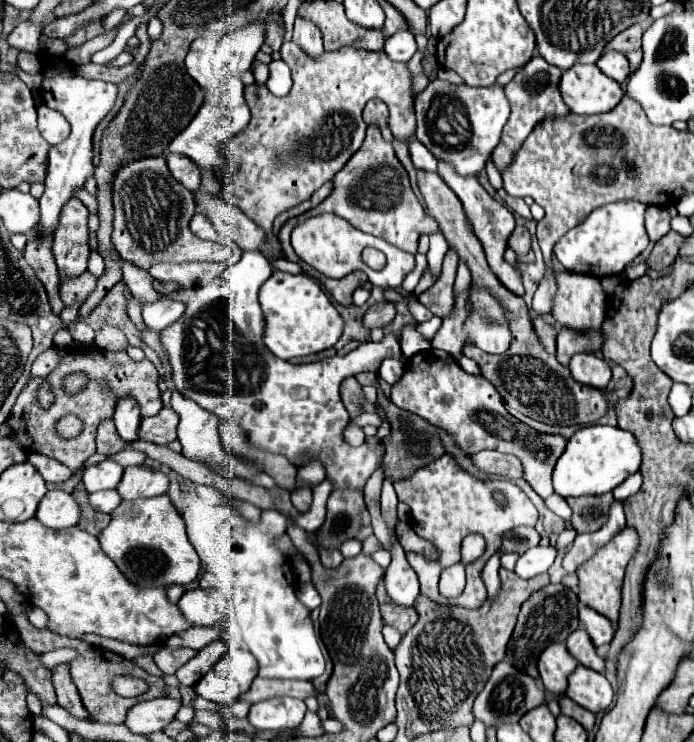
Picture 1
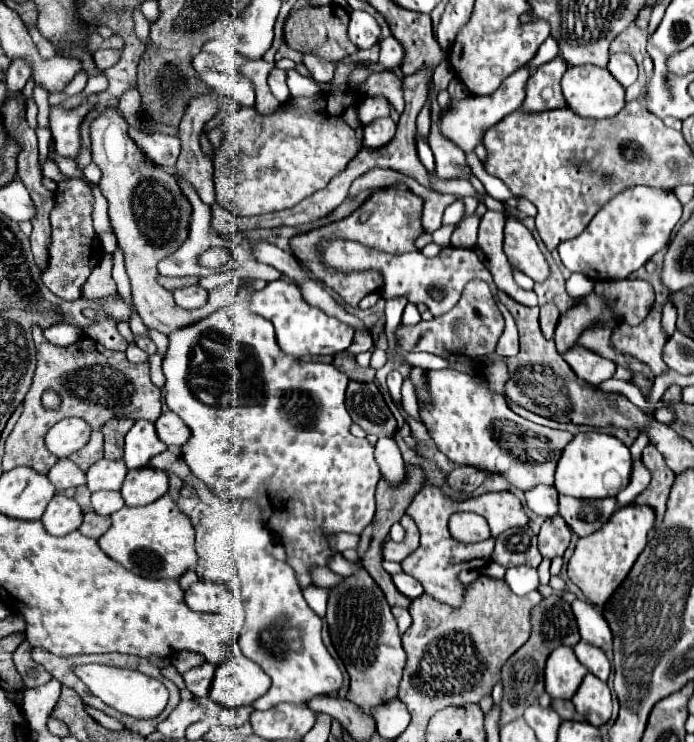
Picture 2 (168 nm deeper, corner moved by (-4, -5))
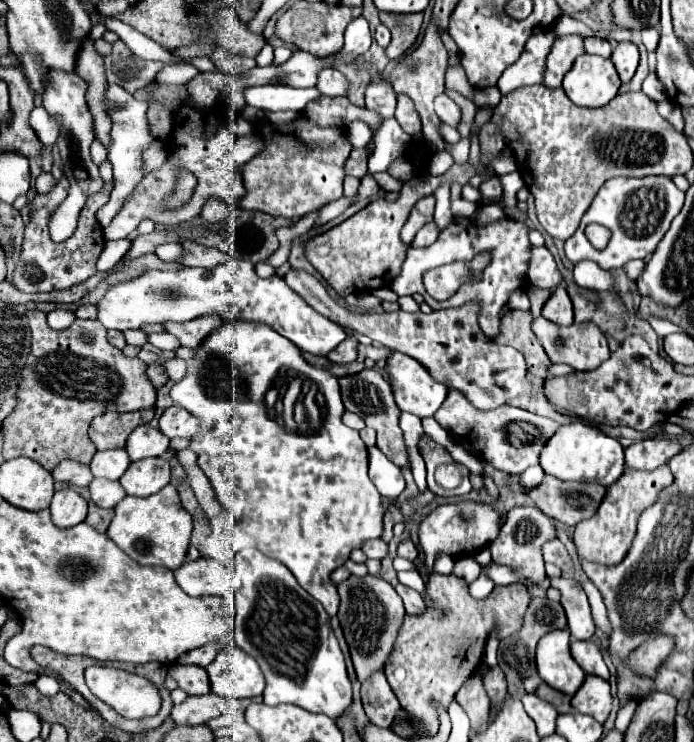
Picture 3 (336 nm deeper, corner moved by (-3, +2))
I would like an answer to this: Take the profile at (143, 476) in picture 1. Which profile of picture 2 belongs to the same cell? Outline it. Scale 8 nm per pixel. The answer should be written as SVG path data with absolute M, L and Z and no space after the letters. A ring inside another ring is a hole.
M150 466L128 470L120 492L128 506L146 506L168 492L168 476L164 470Z

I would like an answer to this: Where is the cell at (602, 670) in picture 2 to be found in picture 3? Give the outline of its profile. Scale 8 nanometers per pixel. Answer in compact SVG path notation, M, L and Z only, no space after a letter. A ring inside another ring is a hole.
M571 641L571 655L585 673L609 679L609 669L603 661L601 649L593 641Z

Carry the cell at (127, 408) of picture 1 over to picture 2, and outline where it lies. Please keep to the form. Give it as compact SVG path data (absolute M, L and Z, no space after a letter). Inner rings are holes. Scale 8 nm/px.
M136 420L136 424L126 434L124 462L128 468L144 468L150 458L166 450L166 444L156 436L154 424L148 420Z

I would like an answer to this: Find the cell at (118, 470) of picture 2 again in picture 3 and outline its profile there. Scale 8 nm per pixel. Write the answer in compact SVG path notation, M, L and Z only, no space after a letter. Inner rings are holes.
M109 449L109 451L97 451L91 461L91 473L95 477L117 481L129 467L129 455L125 449Z

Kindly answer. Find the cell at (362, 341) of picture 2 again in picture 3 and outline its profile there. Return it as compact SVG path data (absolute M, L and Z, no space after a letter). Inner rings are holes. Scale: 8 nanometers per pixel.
M347 337L341 345L337 345L337 349L333 349L327 357L333 363L351 363L357 359L357 345L359 341L355 337Z

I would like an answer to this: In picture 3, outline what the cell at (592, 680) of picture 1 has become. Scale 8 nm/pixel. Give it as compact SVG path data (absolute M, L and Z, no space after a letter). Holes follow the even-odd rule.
M587 675L583 685L577 689L577 693L571 699L571 705L583 713L595 717L599 723L605 723L611 711L611 693L609 683L601 677Z

